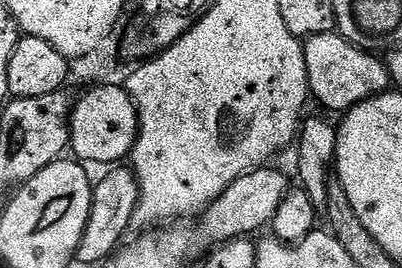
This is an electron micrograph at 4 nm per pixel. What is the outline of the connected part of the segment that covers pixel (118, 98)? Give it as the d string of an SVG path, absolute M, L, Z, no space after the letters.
M121 84L98 85L73 102L69 127L69 148L72 153L74 149L73 156L79 162L114 167L125 162L134 149L138 138L138 112Z

